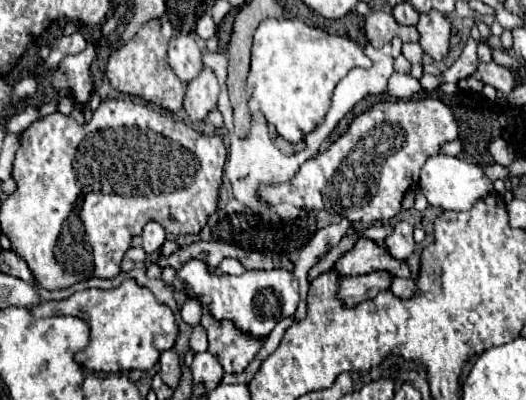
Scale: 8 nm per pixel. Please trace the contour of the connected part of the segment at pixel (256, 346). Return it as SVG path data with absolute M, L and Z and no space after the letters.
M205 313L201 325L209 335L209 353L221 361L225 373L243 371L263 347L263 339L239 331L229 319L217 321L211 313Z

